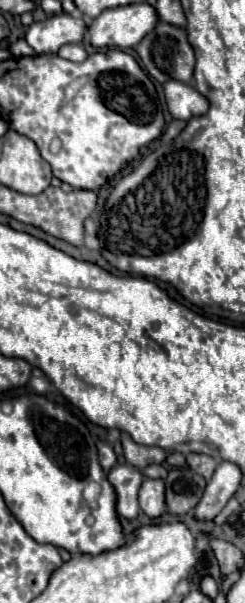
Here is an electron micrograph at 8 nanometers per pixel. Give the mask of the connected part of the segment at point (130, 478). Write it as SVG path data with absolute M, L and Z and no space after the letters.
M117 464L113 466L113 470L109 470L107 474L109 482L115 486L117 490L117 512L123 518L137 518L139 514L139 488L143 482L143 474L141 470L127 466L127 464Z

